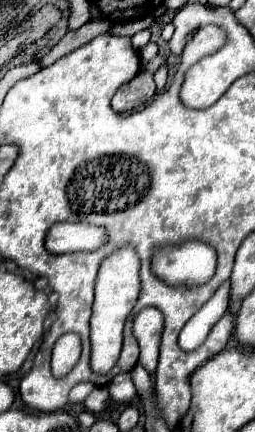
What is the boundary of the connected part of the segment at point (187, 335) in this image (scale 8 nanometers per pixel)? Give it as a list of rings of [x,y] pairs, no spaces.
[[[225,281],[215,291],[215,295],[193,315],[193,319],[183,327],[183,331],[179,335],[179,347],[181,349],[193,351],[205,341],[207,333],[211,331],[211,327],[227,311],[227,307],[229,307],[229,293],[231,293],[231,283]]]

